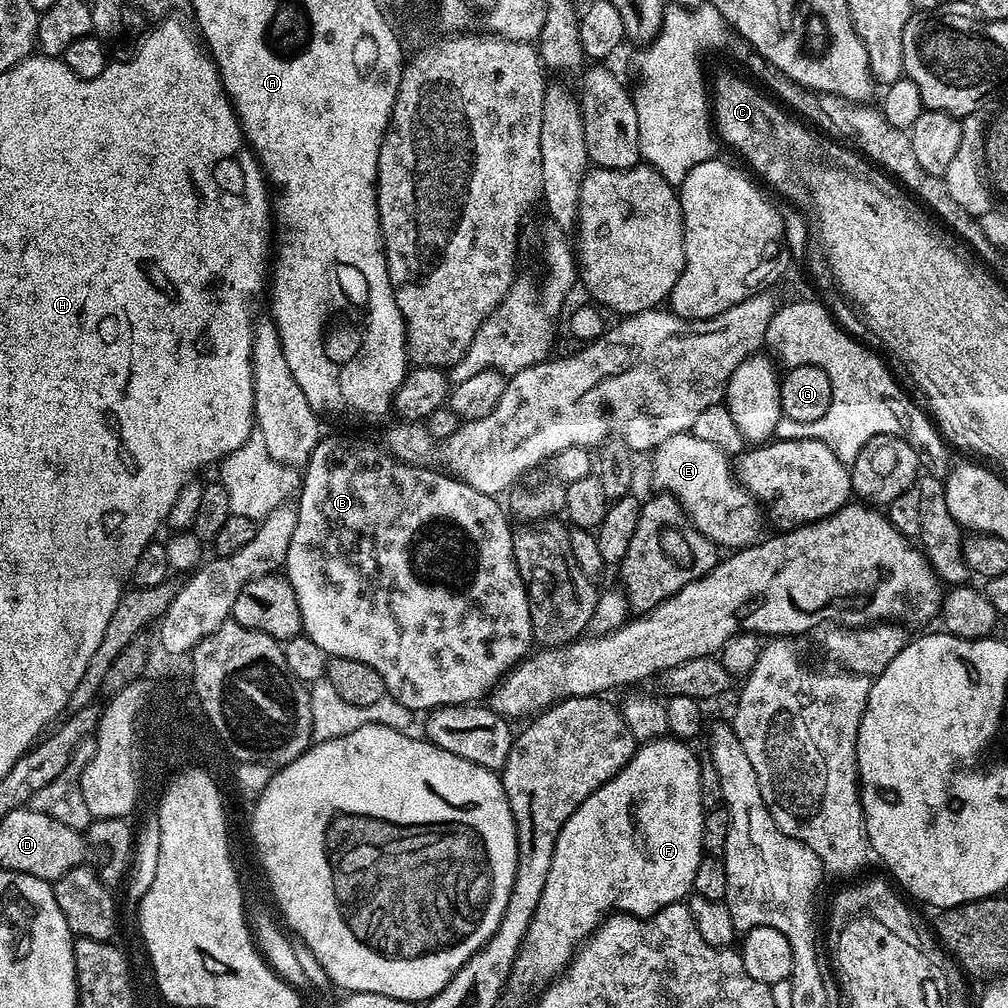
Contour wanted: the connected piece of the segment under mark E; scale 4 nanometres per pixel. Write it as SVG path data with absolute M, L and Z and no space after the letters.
M683 432L666 438L666 442L654 449L650 459L652 480L660 487L657 489L680 503L688 519L707 540L721 549L728 548L724 550L739 550L761 539L761 505L740 485L733 461L718 446L694 438L691 432Z

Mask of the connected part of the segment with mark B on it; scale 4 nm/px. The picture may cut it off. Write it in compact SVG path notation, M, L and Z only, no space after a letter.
M325 435L314 446L303 469L298 491L300 504L295 505L296 525L290 534L288 553L282 561L283 567L288 567L286 575L294 586L294 594L298 594L298 606L304 623L303 635L318 642L318 646L322 646L329 657L354 658L358 662L366 662L366 666L374 666L374 670L382 674L385 693L416 714L443 708L445 704L483 701L483 696L485 699L529 655L534 644L528 595L512 553L514 528L513 525L508 525L509 517L506 512L504 517L503 510L496 505L497 497L482 494L464 481L457 480L455 476L440 472L431 472L428 466L403 464L384 451L379 443L363 444L360 440L343 440L340 436Z

